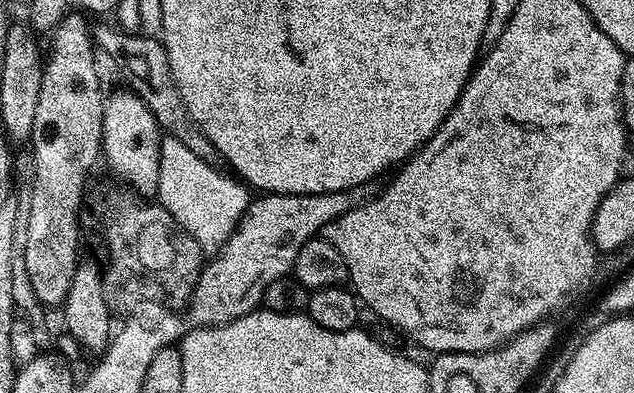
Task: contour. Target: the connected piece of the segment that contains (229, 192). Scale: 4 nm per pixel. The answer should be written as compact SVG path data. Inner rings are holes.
M169 137L162 139L159 147L158 205L163 206L169 212L169 216L173 216L173 220L177 220L177 224L185 233L193 236L193 240L197 240L204 255L214 256L218 254L219 249L228 242L239 226L248 201L248 187L238 177L205 164L205 160L201 160L194 152L189 152L189 148L185 148L185 144L181 144L181 140Z

